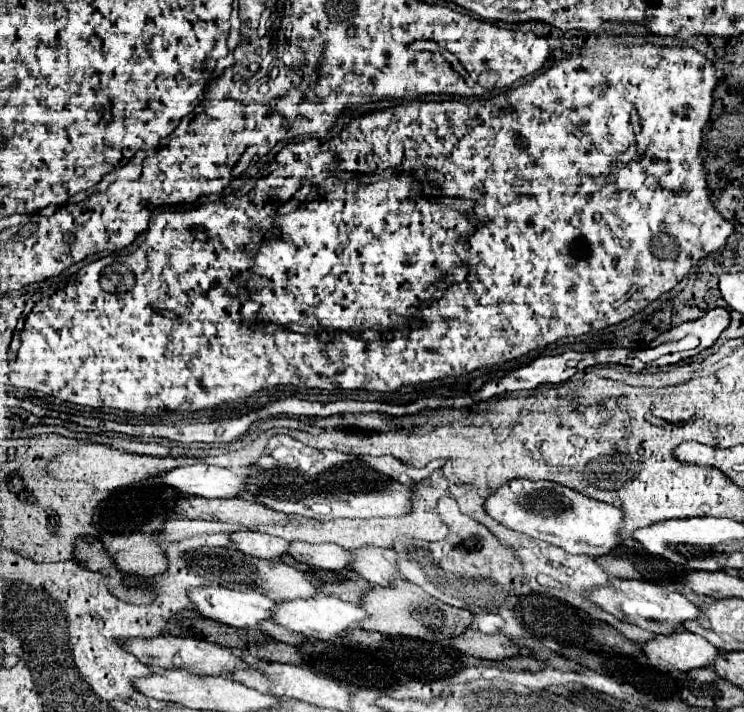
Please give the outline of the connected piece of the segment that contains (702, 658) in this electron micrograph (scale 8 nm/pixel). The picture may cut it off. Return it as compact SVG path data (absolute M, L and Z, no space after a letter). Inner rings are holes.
M685 629L677 631L675 635L669 635L669 637L657 635L653 641L643 645L643 653L651 661L651 665L655 665L659 671L673 671L673 669L691 671L691 669L701 669L701 667L713 667L713 661L719 657L719 649L715 645L711 645L701 635L689 633Z

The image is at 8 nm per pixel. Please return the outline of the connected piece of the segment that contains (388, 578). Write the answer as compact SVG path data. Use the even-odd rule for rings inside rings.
M357 549L351 569L367 579L373 587L389 587L395 577L401 577L397 569L397 553L393 549Z

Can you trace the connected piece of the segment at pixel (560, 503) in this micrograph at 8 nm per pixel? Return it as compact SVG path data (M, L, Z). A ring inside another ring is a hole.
M515 479L511 483L505 483L485 501L485 511L495 521L513 531L521 531L535 539L553 543L567 553L587 557L603 557L617 549L621 545L617 537L625 525L623 511L619 507L591 499L553 481Z

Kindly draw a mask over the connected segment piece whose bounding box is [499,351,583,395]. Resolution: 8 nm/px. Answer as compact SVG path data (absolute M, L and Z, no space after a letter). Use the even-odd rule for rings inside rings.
M567 351L560 355L540 355L529 363L527 367L521 367L519 371L513 371L510 374L499 379L499 395L518 390L532 390L543 383L563 383L569 377L569 373L583 371L579 369L583 353L577 351Z

